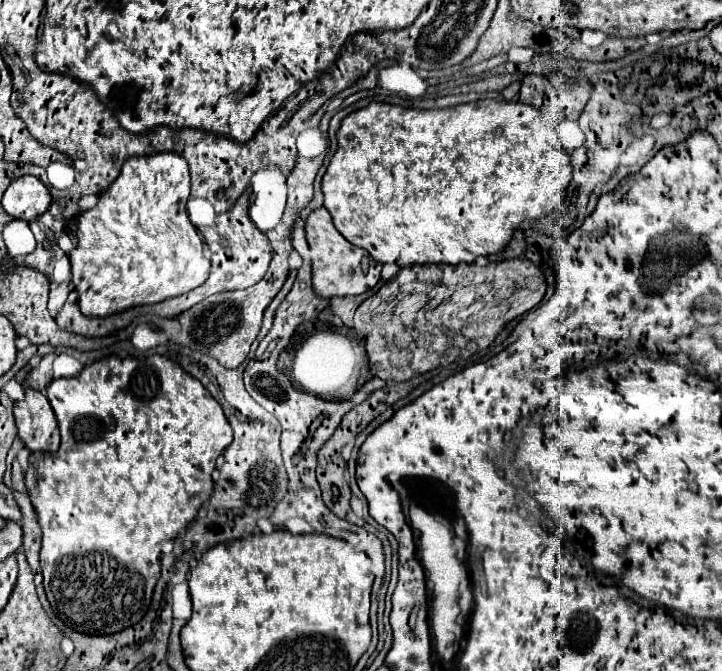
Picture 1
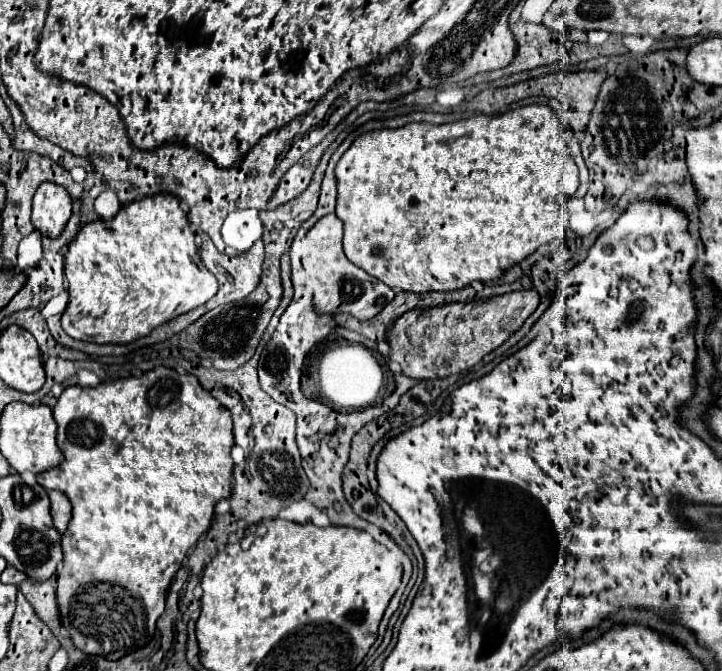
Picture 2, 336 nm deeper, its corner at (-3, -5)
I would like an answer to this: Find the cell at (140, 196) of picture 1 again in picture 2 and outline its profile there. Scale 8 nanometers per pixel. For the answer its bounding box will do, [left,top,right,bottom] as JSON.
[62,192,218,344]

